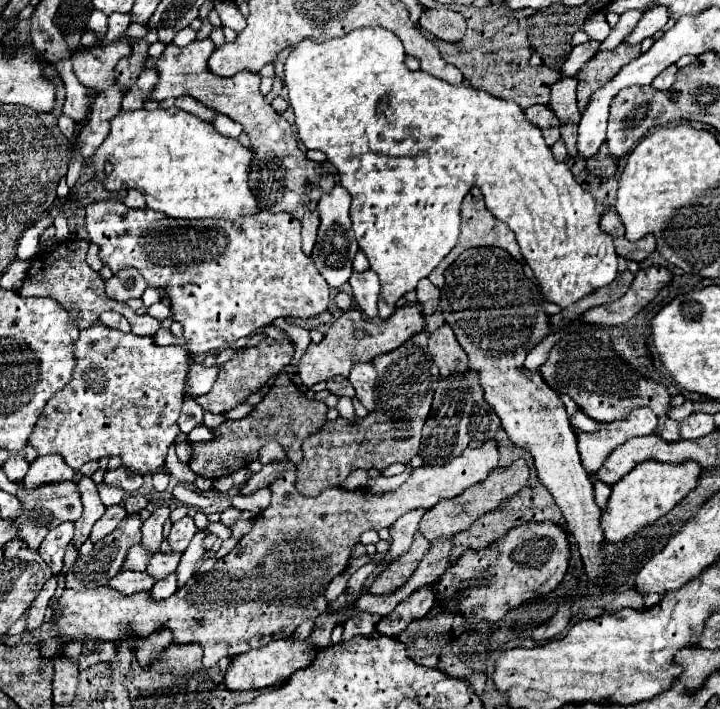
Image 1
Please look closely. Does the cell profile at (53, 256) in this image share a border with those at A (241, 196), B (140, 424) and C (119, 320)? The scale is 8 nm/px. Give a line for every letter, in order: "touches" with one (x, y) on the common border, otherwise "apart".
A: apart
B: touches (140, 334)
C: touches (117, 312)

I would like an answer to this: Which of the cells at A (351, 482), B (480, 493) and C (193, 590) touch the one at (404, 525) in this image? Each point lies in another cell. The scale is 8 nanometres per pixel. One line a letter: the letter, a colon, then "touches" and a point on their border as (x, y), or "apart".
A: apart
B: touches (421, 519)
C: touches (408, 512)

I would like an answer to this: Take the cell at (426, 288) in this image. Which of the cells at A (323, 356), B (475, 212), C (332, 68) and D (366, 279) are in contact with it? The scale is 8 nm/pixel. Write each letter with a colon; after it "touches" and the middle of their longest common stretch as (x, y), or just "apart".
A: touches (419, 309)
B: touches (433, 283)
C: touches (419, 281)
D: apart

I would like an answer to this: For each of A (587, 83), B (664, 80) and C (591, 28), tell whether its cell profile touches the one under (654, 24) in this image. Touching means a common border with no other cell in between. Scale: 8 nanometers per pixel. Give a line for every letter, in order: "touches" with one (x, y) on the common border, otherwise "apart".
A: touches (631, 44)
B: apart
C: apart

